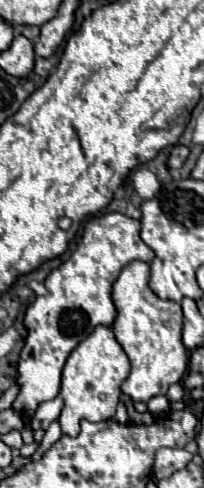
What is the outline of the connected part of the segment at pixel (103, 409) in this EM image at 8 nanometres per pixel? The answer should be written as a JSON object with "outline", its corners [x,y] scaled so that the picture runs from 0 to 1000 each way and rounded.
{"outline":[[[475,668],[387,709],[338,725],[309,770],[299,770],[299,816],[319,824],[289,869],[309,889],[377,893],[387,889],[387,865],[495,865],[564,852],[564,836],[583,828],[593,811],[593,783],[632,770],[632,734],[583,709],[583,701],[554,693],[544,672]]]}

